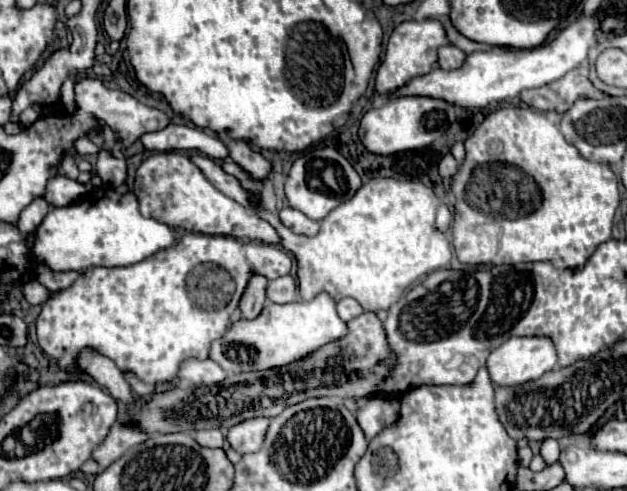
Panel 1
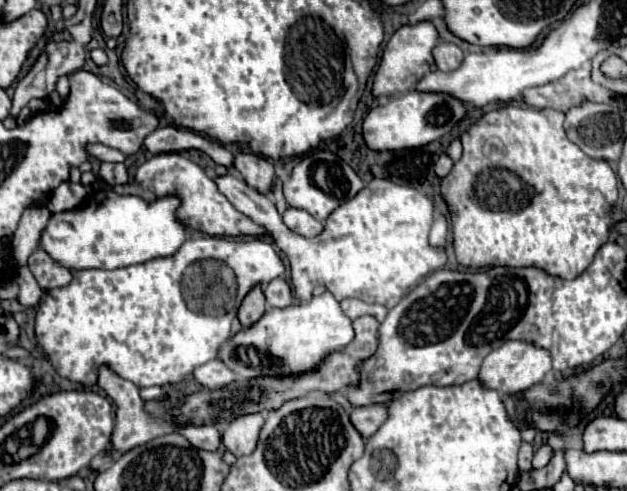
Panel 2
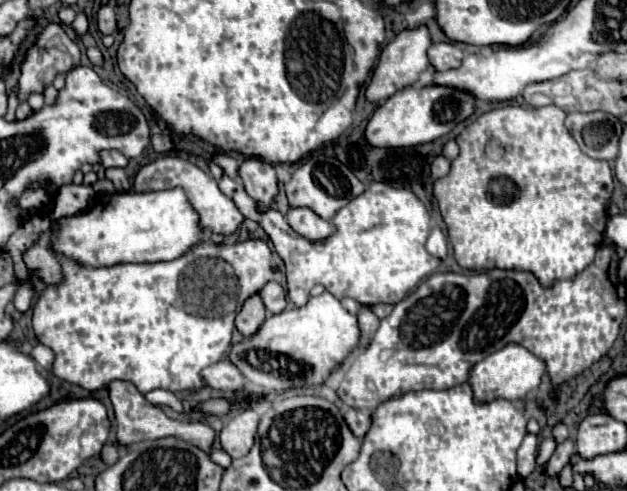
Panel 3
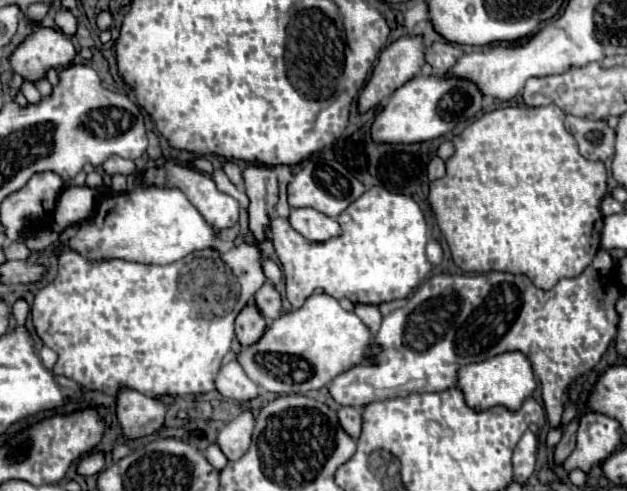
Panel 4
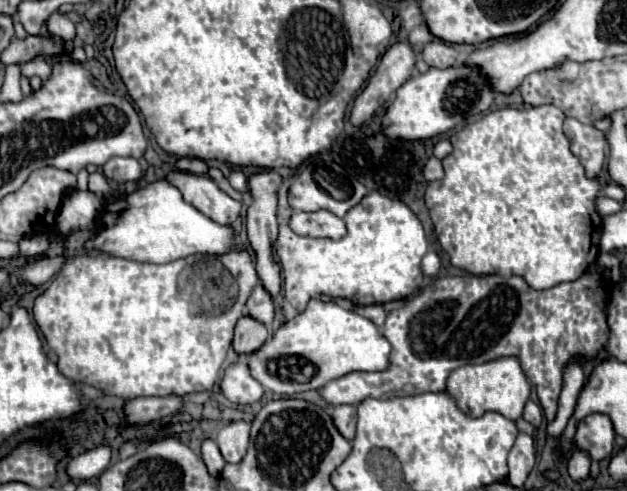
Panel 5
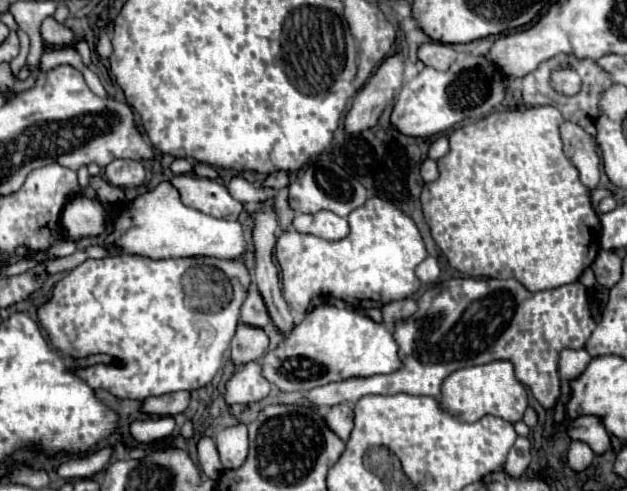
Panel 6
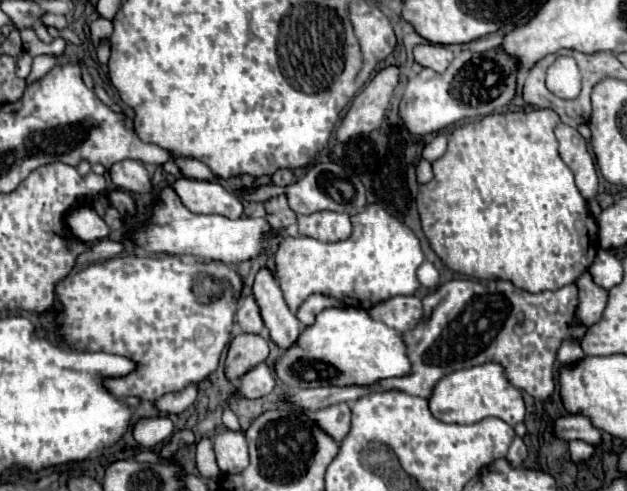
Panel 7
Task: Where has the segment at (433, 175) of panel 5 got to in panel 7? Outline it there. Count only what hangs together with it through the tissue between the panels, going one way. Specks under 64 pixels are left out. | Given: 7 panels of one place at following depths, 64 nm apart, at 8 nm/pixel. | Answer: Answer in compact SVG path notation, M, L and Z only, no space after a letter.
M422 160L416 166L416 180L418 180L418 184L426 184L432 180L432 164L428 160Z

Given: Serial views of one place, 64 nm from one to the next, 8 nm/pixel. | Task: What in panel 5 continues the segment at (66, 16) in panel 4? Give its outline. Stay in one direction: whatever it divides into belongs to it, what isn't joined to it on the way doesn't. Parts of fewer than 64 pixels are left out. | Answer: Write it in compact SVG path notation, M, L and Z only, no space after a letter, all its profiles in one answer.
M58 12L48 18L46 28L48 28L48 36L60 38L62 42L72 42L72 38L74 38L74 34L76 34L74 24L72 24L66 16L62 16L62 14L58 14Z

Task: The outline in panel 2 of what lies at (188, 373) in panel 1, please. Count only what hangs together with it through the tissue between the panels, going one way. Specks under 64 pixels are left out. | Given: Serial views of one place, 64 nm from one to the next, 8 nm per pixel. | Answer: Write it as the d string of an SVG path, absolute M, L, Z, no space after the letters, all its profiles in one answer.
M212 360L212 362L206 362L204 366L196 368L194 380L210 390L216 390L216 388L226 388L230 382L234 382L236 374L222 360Z

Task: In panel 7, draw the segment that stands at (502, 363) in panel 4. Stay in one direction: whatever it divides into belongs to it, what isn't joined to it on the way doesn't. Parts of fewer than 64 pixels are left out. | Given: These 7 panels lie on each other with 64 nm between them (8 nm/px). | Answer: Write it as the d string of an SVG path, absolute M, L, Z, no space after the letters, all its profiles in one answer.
M494 362L456 370L444 376L434 386L432 396L428 398L428 406L432 416L446 424L474 424L474 422L480 422L482 418L496 416L510 426L516 426L524 420L524 412L526 412L520 390L506 380L502 366Z

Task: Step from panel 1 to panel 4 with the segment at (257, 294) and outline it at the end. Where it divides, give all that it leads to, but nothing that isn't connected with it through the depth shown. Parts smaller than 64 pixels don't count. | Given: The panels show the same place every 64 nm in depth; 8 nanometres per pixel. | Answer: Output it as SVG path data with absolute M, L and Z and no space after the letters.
M250 304L246 306L238 318L236 318L236 338L240 342L240 346L252 346L256 344L266 332L266 320L262 318L262 314Z

